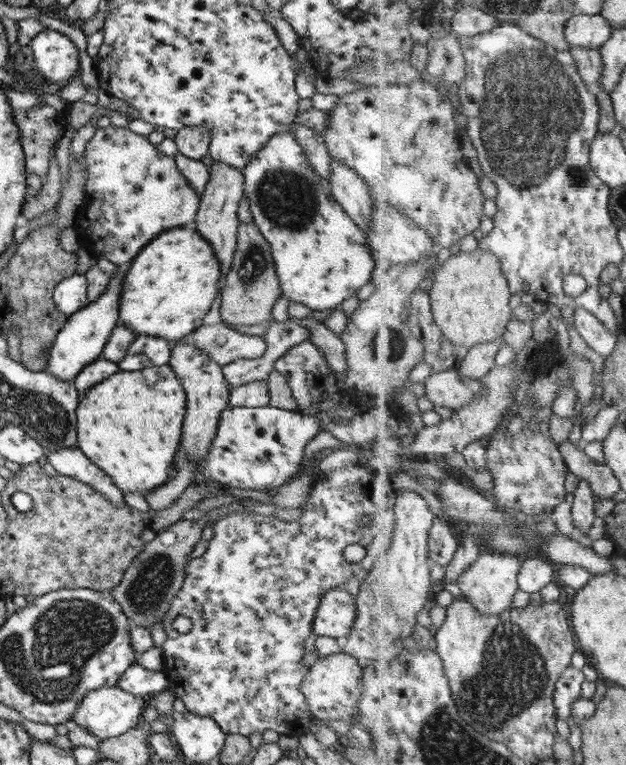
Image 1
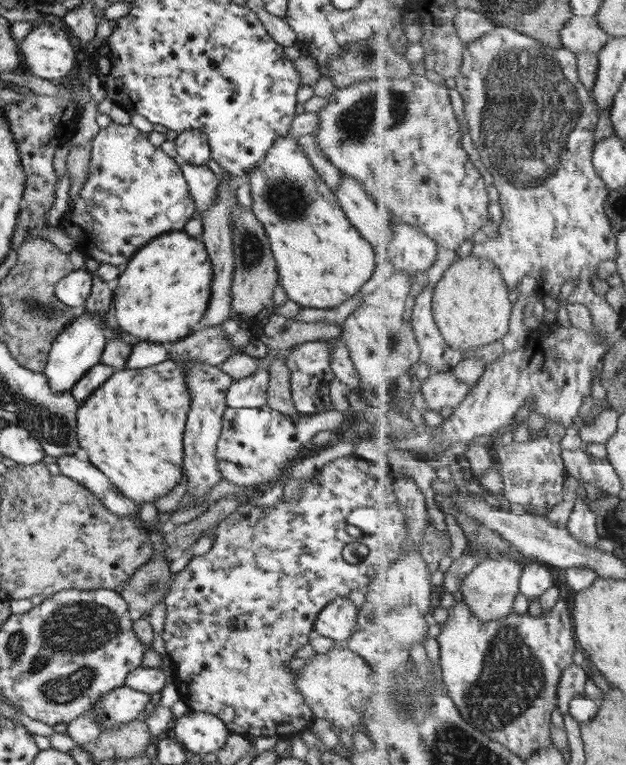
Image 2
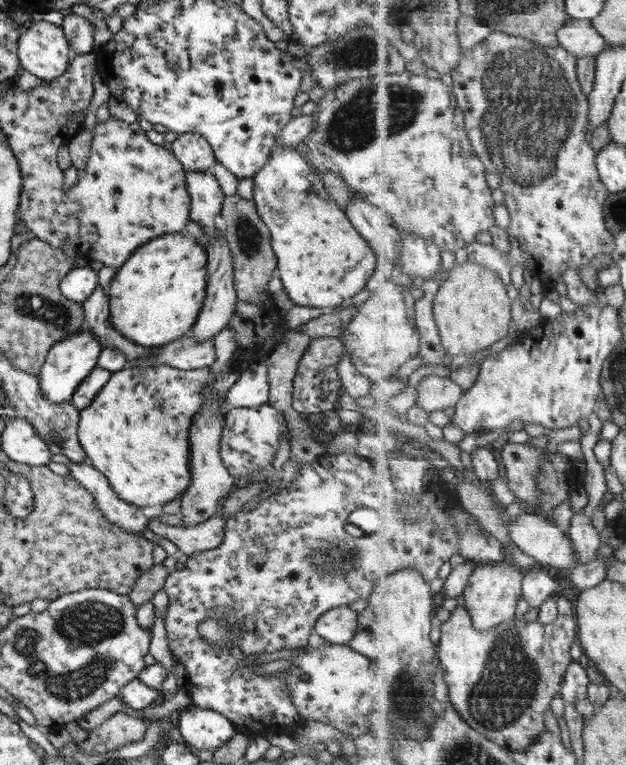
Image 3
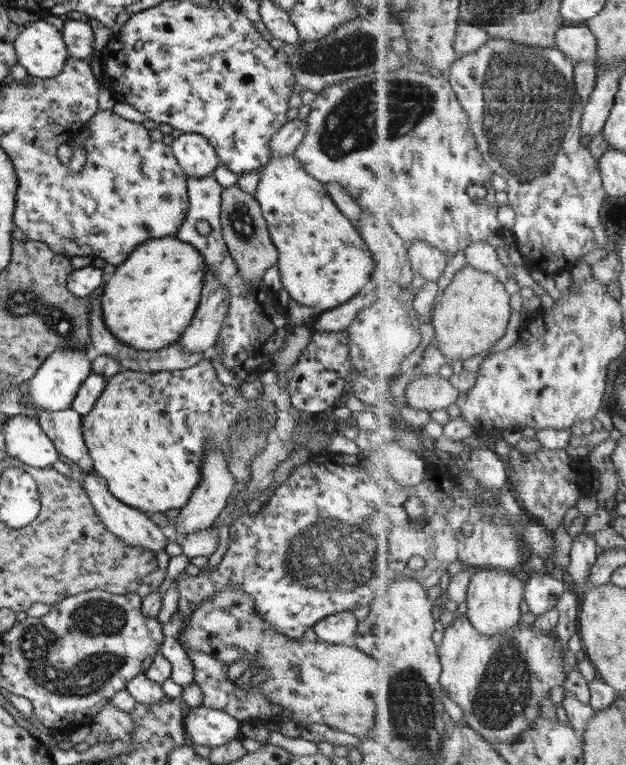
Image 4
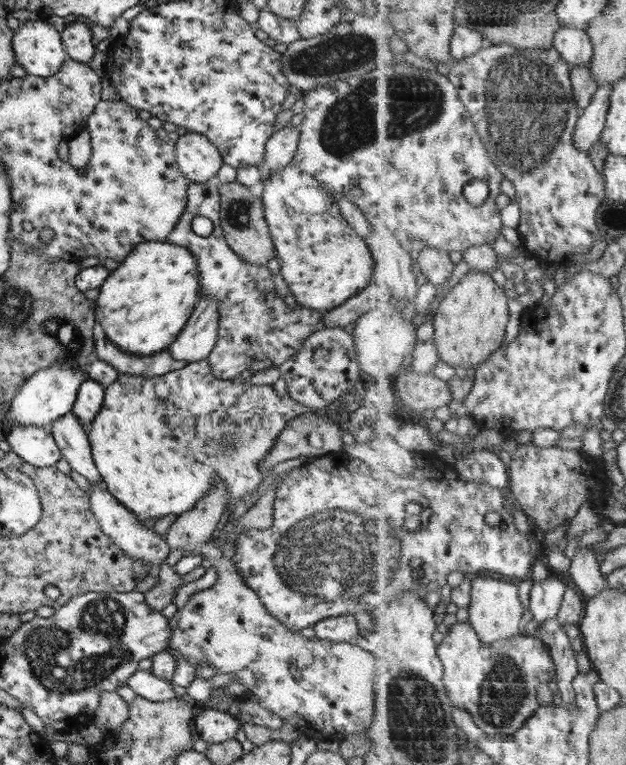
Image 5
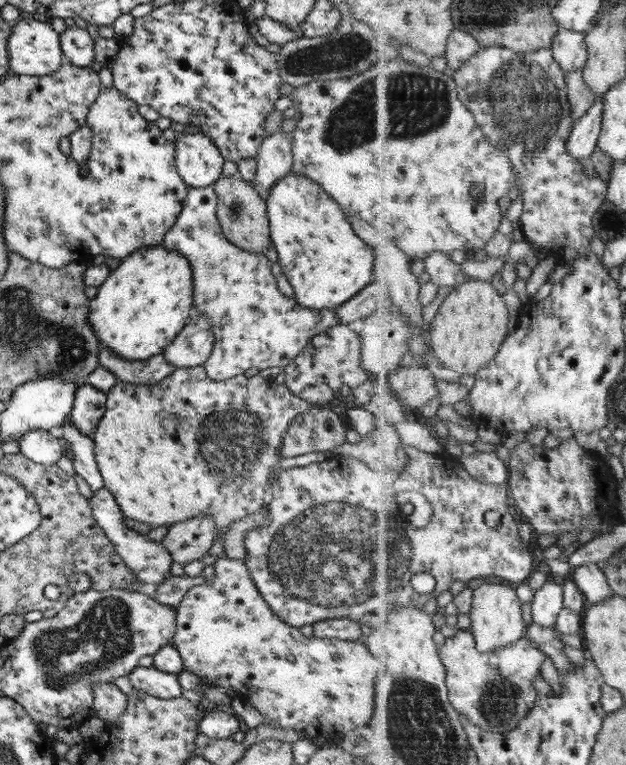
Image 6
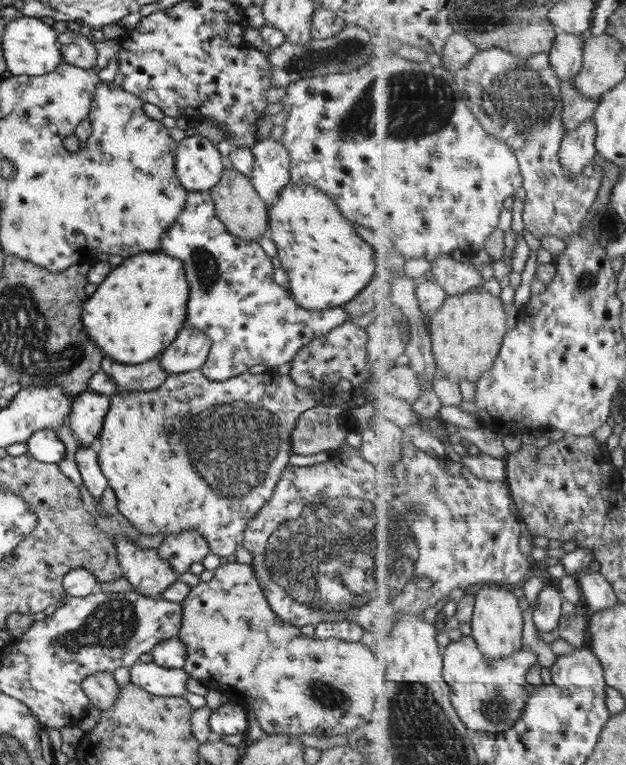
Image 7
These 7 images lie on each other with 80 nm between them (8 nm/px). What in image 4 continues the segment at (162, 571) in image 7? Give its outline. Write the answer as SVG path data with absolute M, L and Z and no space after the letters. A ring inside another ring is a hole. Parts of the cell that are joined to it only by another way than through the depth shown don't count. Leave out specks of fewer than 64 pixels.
M94 471L82 472L82 487L87 493L88 501L90 502L99 522L103 524L103 528L107 532L111 532L113 536L117 536L121 542L125 542L127 546L135 546L135 548L143 548L149 550L151 554L156 555L157 552L163 552L169 541L166 536L166 531L159 529L157 525L149 521L148 516L129 508L129 506L122 504L119 500L108 491L105 479L97 476Z

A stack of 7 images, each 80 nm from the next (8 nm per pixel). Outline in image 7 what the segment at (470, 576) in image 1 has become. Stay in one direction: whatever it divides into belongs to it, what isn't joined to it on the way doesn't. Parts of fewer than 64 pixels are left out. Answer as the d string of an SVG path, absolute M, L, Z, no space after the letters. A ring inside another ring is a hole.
M482 585L475 592L476 606L472 616L471 628L473 639L478 643L478 648L489 659L494 661L505 659L514 652L524 649L523 646L523 610L519 606L518 597L513 594L511 587Z

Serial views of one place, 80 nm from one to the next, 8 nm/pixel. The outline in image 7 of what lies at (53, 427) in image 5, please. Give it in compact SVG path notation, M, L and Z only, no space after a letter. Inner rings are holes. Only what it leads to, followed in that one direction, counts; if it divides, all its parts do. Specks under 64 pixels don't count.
M77 444L74 461L81 476L82 484L92 496L95 506L99 504L99 496L106 486L106 478L99 468L95 448Z

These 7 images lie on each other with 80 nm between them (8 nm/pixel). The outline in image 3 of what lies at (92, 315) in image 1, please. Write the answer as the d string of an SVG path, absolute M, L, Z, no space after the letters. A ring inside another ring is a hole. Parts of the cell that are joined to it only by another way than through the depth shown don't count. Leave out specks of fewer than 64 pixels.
M86 326L79 329L74 335L54 342L46 354L40 371L36 374L42 397L54 403L69 400L77 385L96 366L101 349L95 335Z

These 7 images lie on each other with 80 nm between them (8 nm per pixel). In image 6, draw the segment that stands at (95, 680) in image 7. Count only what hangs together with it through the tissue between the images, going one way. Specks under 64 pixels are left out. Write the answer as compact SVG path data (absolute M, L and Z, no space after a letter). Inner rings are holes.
M98 682L92 686L92 714L104 722L116 720L124 711L126 694L111 682Z

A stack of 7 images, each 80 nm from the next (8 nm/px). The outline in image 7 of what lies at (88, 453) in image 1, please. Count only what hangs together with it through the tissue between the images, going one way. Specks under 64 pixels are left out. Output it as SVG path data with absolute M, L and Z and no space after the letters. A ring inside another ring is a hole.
M200 369L169 375L153 390L123 392L117 389L108 398L108 401L109 408L103 417L95 451L99 468L106 478L106 486L114 492L116 512L119 512L139 534L143 535L160 534L164 539L167 536L185 532L185 530L193 530L193 532L197 532L205 538L209 553L219 557L234 554L237 542L239 543L242 538L247 522L257 515L257 512L271 496L281 469L288 464L287 458L291 455L290 432L294 427L296 418L304 410L317 406L313 399L312 390L310 388L299 388L288 375L271 374L269 372L258 374L244 372L227 380L215 382L205 378Z

